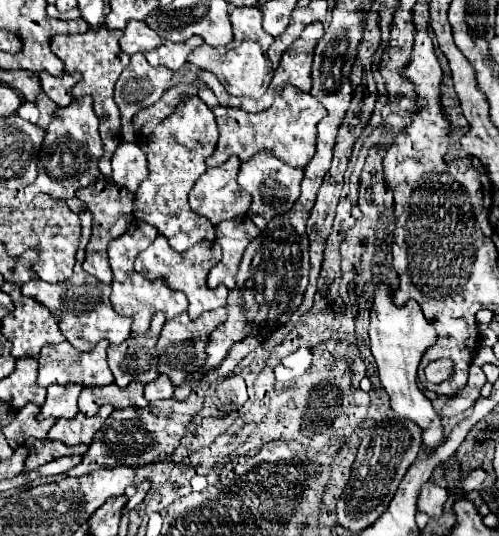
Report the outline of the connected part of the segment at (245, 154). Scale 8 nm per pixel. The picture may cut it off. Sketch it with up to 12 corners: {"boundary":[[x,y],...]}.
{"boundary":[[287,85],[263,113],[221,107],[207,167],[255,153],[303,169],[315,155],[325,107]]}

